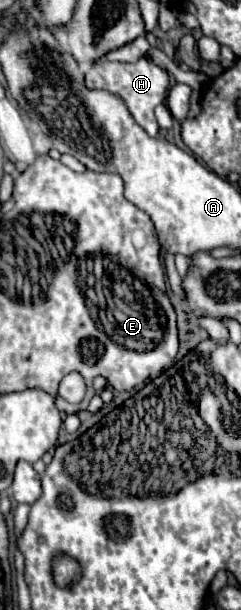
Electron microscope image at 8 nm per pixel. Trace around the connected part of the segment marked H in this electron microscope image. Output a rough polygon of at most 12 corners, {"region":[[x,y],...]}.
{"region":[[148,58],[98,62],[86,86],[116,92],[136,122],[158,136],[154,108],[166,102],[168,74]]}

